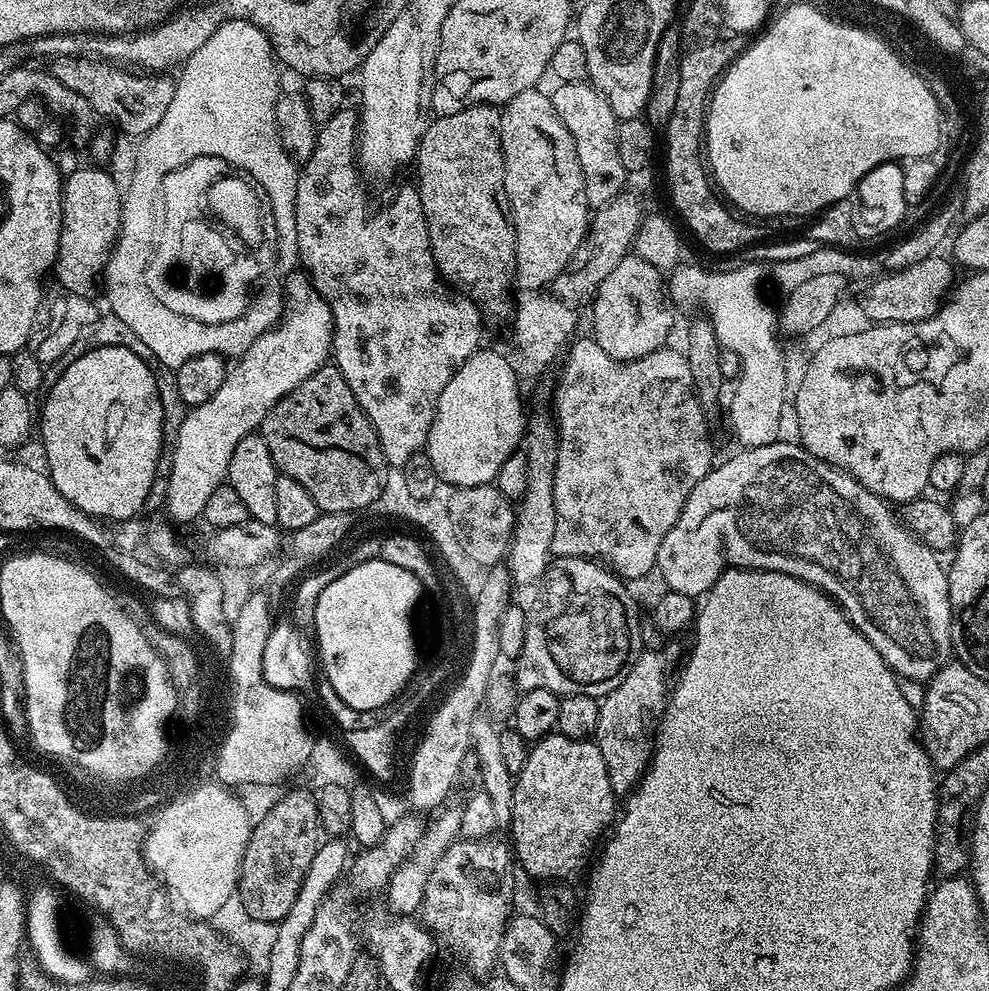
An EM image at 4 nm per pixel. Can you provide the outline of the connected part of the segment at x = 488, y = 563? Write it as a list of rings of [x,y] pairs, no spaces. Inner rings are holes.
[[[495,483],[453,487],[449,492],[452,493],[448,496],[447,527],[453,528],[466,554],[482,566],[495,569],[507,557],[512,531],[515,530],[517,509],[513,501],[506,499],[496,489]]]

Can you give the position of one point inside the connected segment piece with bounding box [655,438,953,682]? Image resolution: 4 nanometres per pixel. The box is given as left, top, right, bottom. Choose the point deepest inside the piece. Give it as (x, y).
(776, 507)

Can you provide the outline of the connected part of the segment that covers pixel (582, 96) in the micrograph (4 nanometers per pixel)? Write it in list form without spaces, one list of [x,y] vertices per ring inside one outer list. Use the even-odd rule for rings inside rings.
[[[591,83],[561,84],[551,89],[552,105],[566,130],[570,130],[570,138],[574,138],[574,146],[578,154],[578,166],[582,170],[584,198],[589,209],[595,210],[606,206],[614,198],[625,191],[624,183],[630,180],[629,172],[622,166],[622,157],[618,155],[618,130],[620,125],[610,110],[610,102],[592,87]]]

